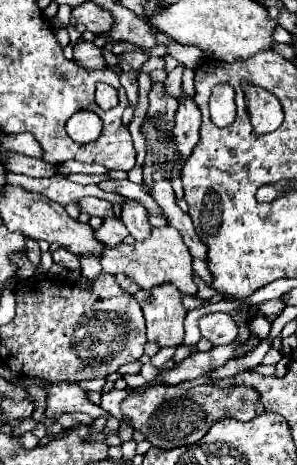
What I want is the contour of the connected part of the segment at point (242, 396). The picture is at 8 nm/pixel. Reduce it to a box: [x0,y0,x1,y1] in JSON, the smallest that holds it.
[121,384,265,448]

